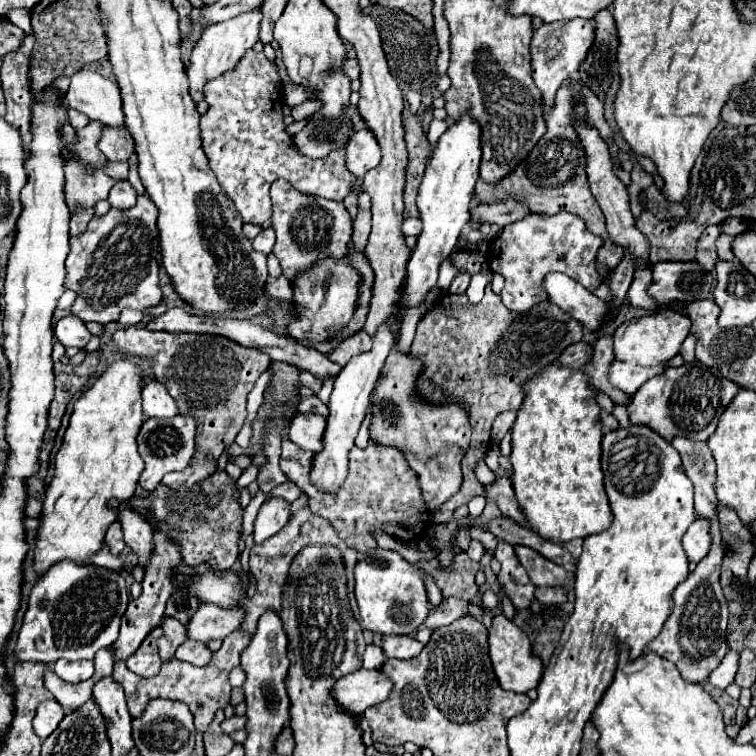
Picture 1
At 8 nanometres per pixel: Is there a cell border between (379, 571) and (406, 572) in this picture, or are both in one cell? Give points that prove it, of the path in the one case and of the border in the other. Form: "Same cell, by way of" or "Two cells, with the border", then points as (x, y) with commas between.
Same cell, by way of (393, 574)

